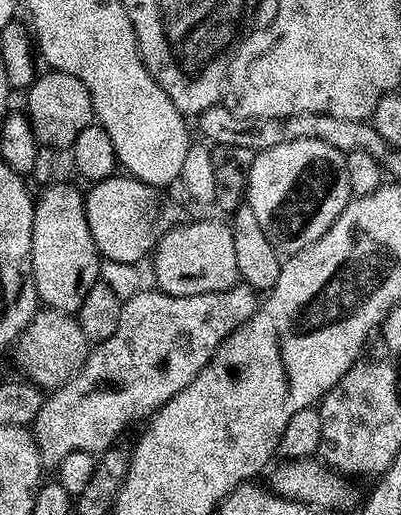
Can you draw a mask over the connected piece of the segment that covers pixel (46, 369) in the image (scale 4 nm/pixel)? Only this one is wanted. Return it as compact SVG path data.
M52 309L38 310L26 327L22 328L20 343L24 378L42 389L56 389L69 382L75 374L75 365L80 364L87 354L87 338L76 318L64 311Z

